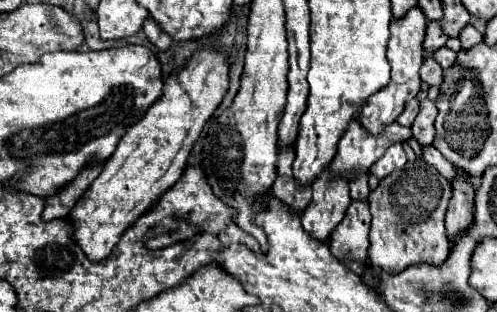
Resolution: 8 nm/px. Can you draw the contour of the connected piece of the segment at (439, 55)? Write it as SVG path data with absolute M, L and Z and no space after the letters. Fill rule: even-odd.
M440 47L432 57L442 65L442 69L448 69L456 61L456 53L452 49L448 49L448 47Z

